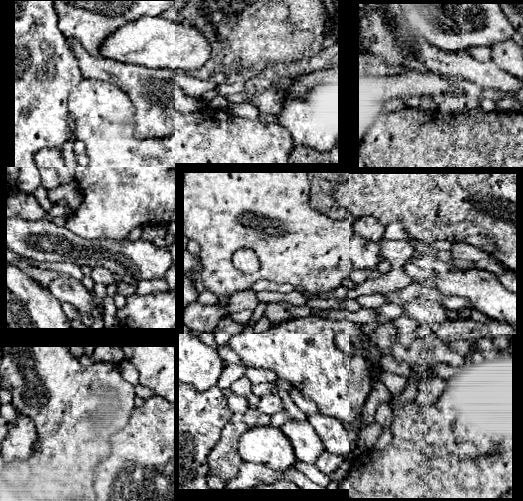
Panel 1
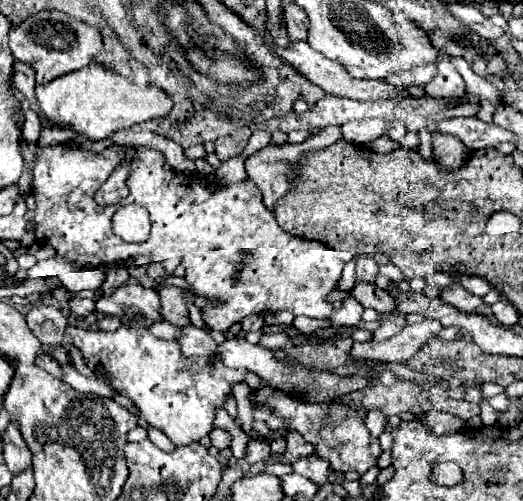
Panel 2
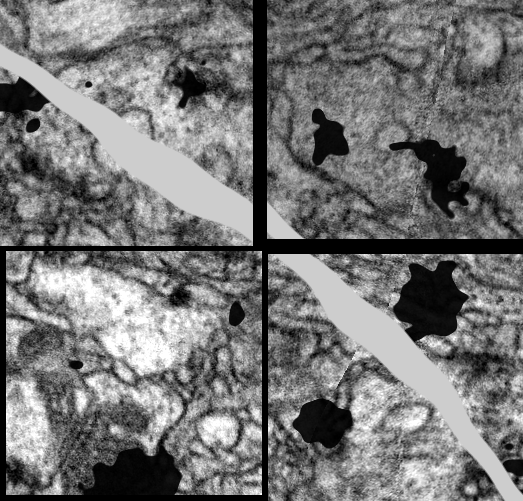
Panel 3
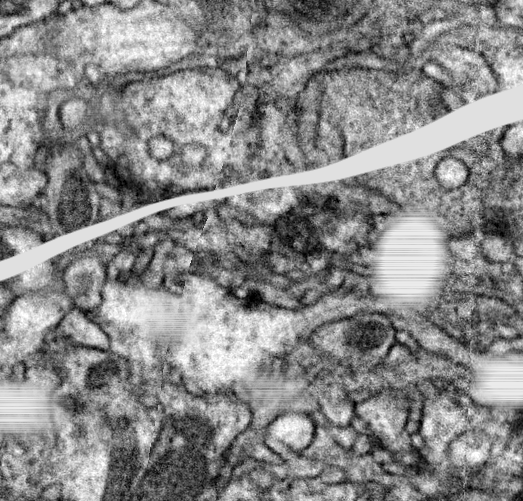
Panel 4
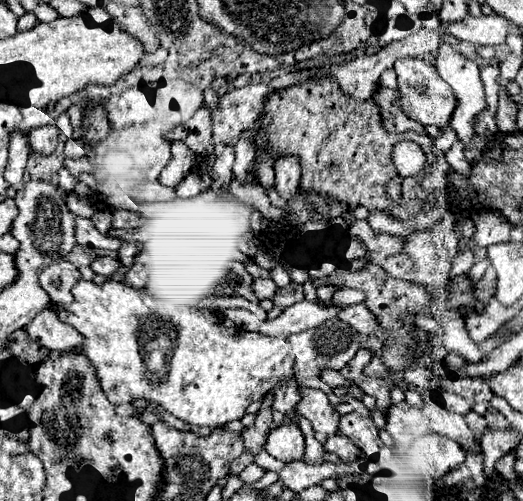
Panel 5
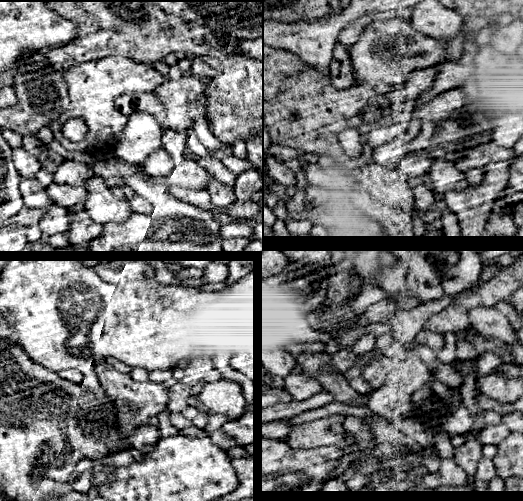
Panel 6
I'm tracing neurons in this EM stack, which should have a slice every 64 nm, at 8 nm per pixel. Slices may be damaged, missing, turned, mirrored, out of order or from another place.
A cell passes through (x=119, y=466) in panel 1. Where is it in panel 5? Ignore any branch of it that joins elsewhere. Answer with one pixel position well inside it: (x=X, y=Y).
(x=194, y=466)

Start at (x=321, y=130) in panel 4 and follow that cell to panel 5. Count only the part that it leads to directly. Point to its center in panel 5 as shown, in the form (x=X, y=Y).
(x=288, y=170)

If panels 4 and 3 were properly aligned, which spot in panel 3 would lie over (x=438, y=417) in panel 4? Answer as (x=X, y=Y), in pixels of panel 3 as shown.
(x=368, y=397)

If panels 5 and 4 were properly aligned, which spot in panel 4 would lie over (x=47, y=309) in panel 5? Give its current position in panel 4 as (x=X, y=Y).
(x=75, y=309)

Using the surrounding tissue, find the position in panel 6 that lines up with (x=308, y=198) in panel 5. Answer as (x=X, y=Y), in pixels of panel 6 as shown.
(x=279, y=142)

